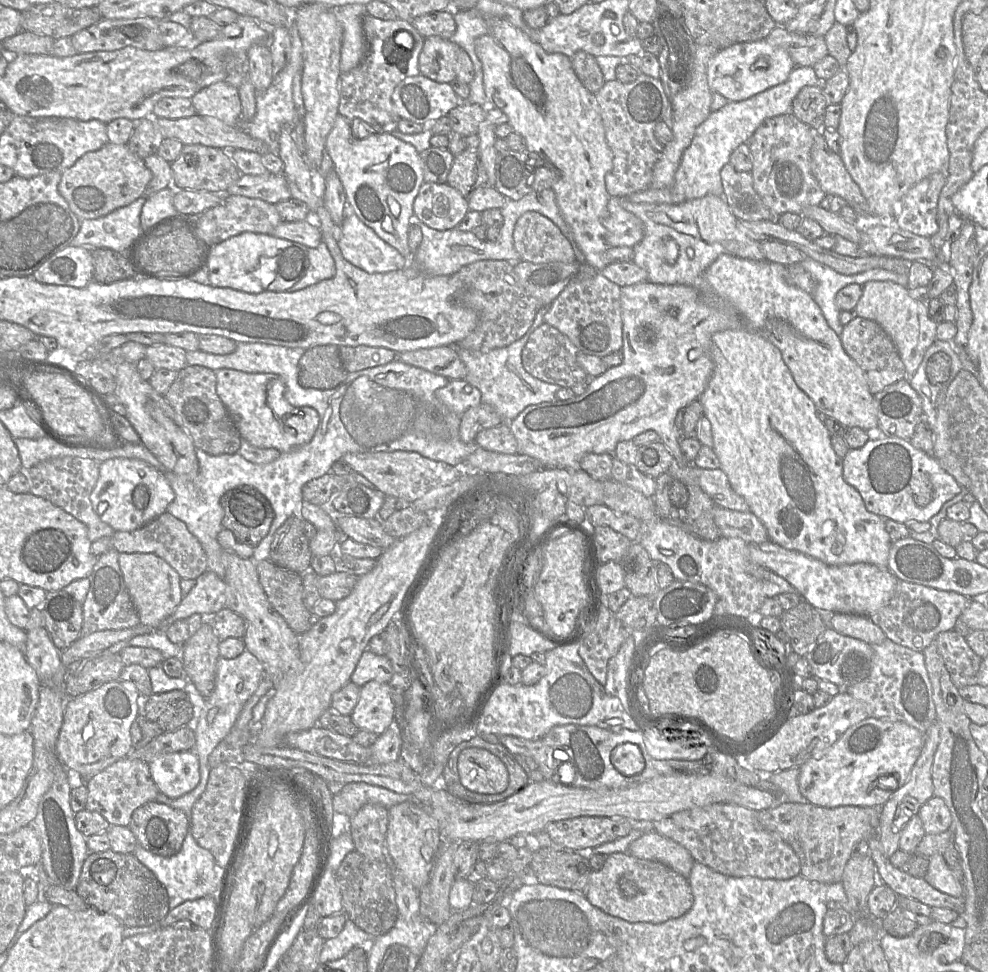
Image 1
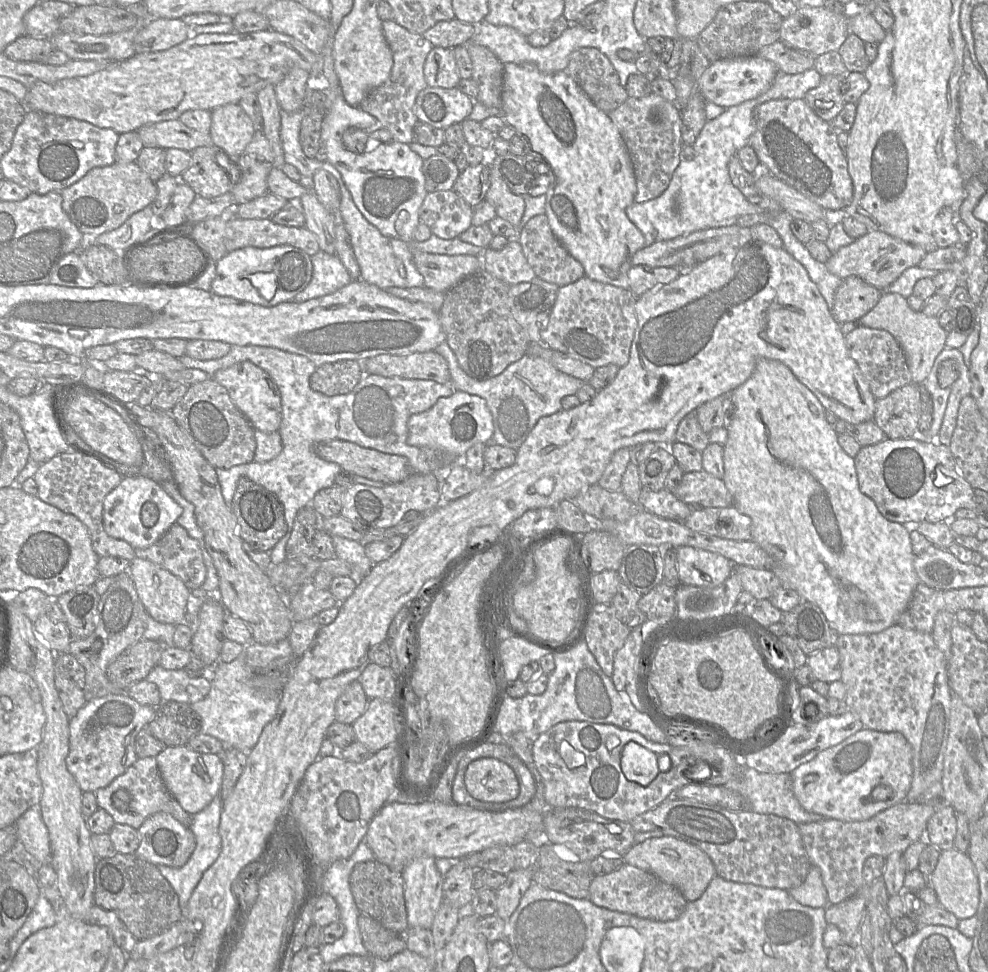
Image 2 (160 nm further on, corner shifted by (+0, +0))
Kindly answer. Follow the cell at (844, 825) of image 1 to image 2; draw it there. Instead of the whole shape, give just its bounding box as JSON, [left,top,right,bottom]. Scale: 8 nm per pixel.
[798,802,941,905]

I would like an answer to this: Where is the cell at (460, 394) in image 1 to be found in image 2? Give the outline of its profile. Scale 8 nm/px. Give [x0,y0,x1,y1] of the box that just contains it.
[407,391,494,461]

